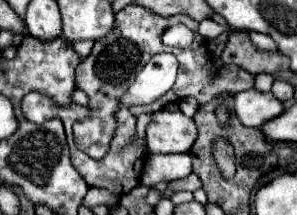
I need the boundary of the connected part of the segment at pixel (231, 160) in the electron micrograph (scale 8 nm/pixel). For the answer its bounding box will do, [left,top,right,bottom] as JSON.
[211,138,237,178]

